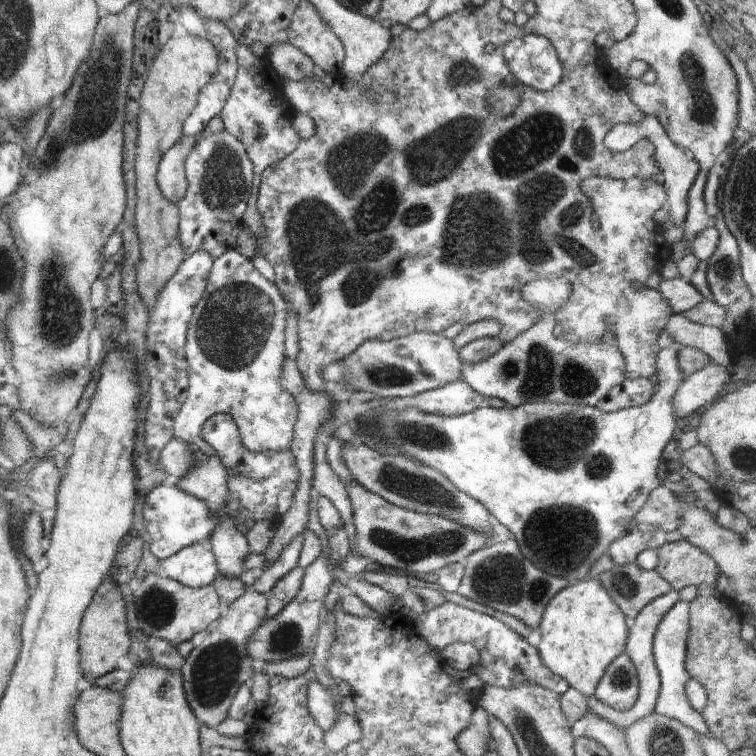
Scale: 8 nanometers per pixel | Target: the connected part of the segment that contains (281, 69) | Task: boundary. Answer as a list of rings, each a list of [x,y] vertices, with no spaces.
[[[288,41],[269,47],[266,58],[270,67],[284,80],[303,81],[318,73],[313,60]]]

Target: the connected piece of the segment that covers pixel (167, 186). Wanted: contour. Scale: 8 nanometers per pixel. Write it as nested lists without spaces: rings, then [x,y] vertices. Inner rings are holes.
[[[183,134],[178,142],[164,153],[157,166],[156,180],[159,191],[175,205],[185,197],[188,183],[184,161],[197,143],[198,137]]]

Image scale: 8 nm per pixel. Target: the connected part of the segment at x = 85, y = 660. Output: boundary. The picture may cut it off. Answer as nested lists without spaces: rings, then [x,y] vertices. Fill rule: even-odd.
[[[110,578],[96,589],[90,606],[84,612],[79,628],[80,668],[83,676],[93,684],[97,678],[117,668],[122,656],[129,656],[130,637],[128,636],[127,607],[119,586]]]

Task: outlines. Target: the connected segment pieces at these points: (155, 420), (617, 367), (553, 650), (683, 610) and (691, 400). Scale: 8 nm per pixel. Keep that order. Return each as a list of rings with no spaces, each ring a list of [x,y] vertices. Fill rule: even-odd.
[[[206,251],[187,255],[178,265],[174,276],[158,295],[156,304],[149,312],[146,362],[142,364],[150,382],[148,386],[148,409],[144,422],[144,444],[149,457],[158,461],[162,449],[173,439],[173,422],[182,403],[186,400],[189,387],[189,364],[185,357],[187,330],[193,310],[202,298],[208,282],[214,258]]]
[[[563,278],[548,280],[536,279],[526,283],[521,290],[522,296],[532,304],[535,304],[540,310],[540,318],[534,326],[525,330],[512,339],[504,343],[502,348],[496,354],[490,355],[485,361],[475,365],[464,365],[462,367],[461,377],[478,394],[487,397],[496,397],[506,402],[506,406],[516,408],[524,403],[535,403],[536,401],[550,401],[553,403],[588,405],[594,407],[610,392],[610,389],[617,384],[622,384],[625,378],[625,360],[616,344],[611,345],[604,340],[599,343],[574,343],[566,336],[558,336],[558,326],[555,322],[555,312],[564,302],[568,300],[571,293],[571,284]]]
[[[584,578],[575,581],[555,594],[547,604],[539,626],[541,642],[537,648],[543,663],[558,676],[561,676],[570,687],[589,699],[595,696],[597,684],[600,682],[608,665],[625,650],[629,626],[625,623],[625,614],[612,600],[599,579]]]
[[[679,600],[664,615],[655,632],[653,657],[660,672],[660,690],[655,711],[658,714],[679,720],[700,735],[714,737],[710,727],[706,724],[703,714],[690,706],[686,696],[685,684],[690,677],[685,667],[688,629],[689,603]]]
[[[712,362],[702,370],[683,378],[673,398],[676,418],[704,410],[709,402],[718,397],[726,379],[726,370]]]

